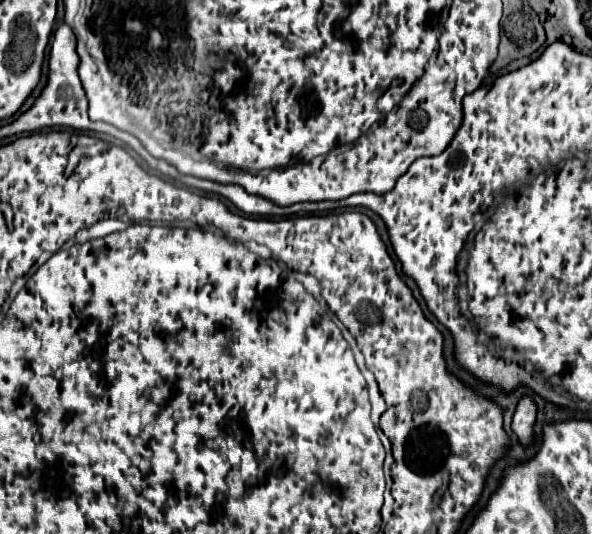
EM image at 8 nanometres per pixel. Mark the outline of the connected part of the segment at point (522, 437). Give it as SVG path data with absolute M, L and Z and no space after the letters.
M523 395L517 403L515 415L513 415L513 433L519 437L519 441L523 445L531 443L533 439L533 423L535 423L535 415L537 415L537 407L533 403L533 399L529 395Z

